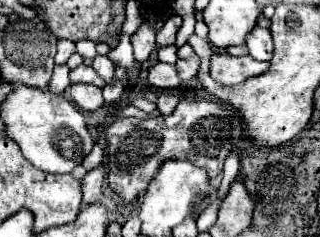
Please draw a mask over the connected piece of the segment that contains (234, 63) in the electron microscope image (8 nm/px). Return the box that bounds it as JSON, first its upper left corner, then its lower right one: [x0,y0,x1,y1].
[210,53,270,87]

